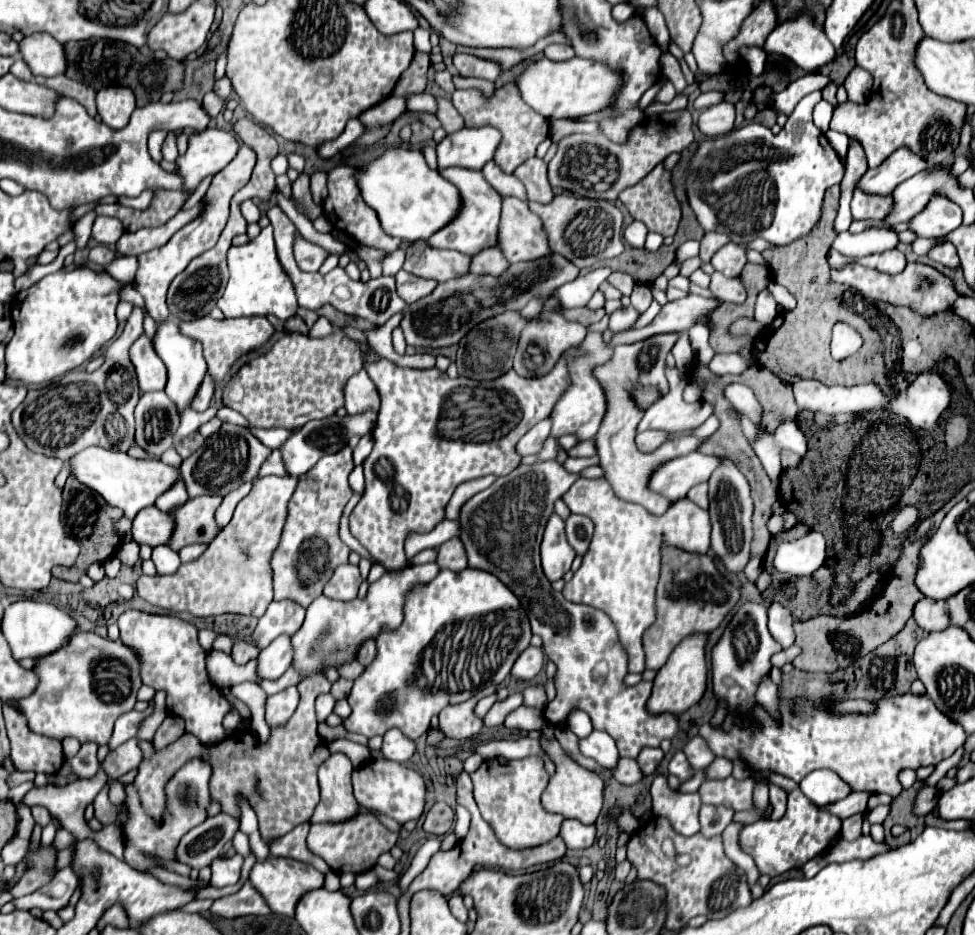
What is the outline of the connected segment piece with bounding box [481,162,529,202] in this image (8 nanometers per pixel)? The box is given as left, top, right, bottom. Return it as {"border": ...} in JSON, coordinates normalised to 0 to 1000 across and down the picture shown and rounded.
{"border":[[[502,173],[495,182],[495,188],[497,193],[514,207],[514,210],[528,210],[536,216],[543,216],[541,214],[541,205],[538,205],[538,199],[524,186],[518,186],[508,173]]]}

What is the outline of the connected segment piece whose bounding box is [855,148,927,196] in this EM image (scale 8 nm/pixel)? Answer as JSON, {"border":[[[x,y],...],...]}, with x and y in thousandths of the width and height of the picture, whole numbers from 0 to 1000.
{"border":[[[922,158],[912,167],[904,178],[889,182],[877,197],[879,203],[891,210],[912,210],[920,197],[928,195],[930,190],[943,186],[951,180],[951,173],[945,167],[932,163],[930,158]]]}

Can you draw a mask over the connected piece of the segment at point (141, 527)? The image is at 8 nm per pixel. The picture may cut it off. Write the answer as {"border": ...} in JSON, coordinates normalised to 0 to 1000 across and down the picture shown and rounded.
{"border":[[[149,543],[136,556],[136,578],[143,582],[151,582],[155,586],[173,582],[173,573],[177,569],[177,554],[171,548],[157,543]]]}

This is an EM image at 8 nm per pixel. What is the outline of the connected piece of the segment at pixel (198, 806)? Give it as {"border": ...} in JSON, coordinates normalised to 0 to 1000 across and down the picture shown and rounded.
{"border":[[[196,813],[192,815],[171,839],[169,847],[171,847],[171,871],[169,871],[169,879],[159,883],[155,877],[151,877],[151,873],[147,871],[145,862],[143,862],[143,853],[138,849],[136,839],[130,839],[130,864],[134,871],[134,877],[126,883],[128,888],[128,920],[130,924],[138,926],[141,930],[149,930],[155,928],[157,922],[151,920],[147,913],[159,913],[163,918],[169,920],[179,920],[179,905],[184,903],[186,894],[192,892],[196,886],[200,886],[202,881],[206,881],[212,875],[212,862],[216,860],[214,853],[214,830],[216,830],[216,819],[210,817],[208,813]]]}

